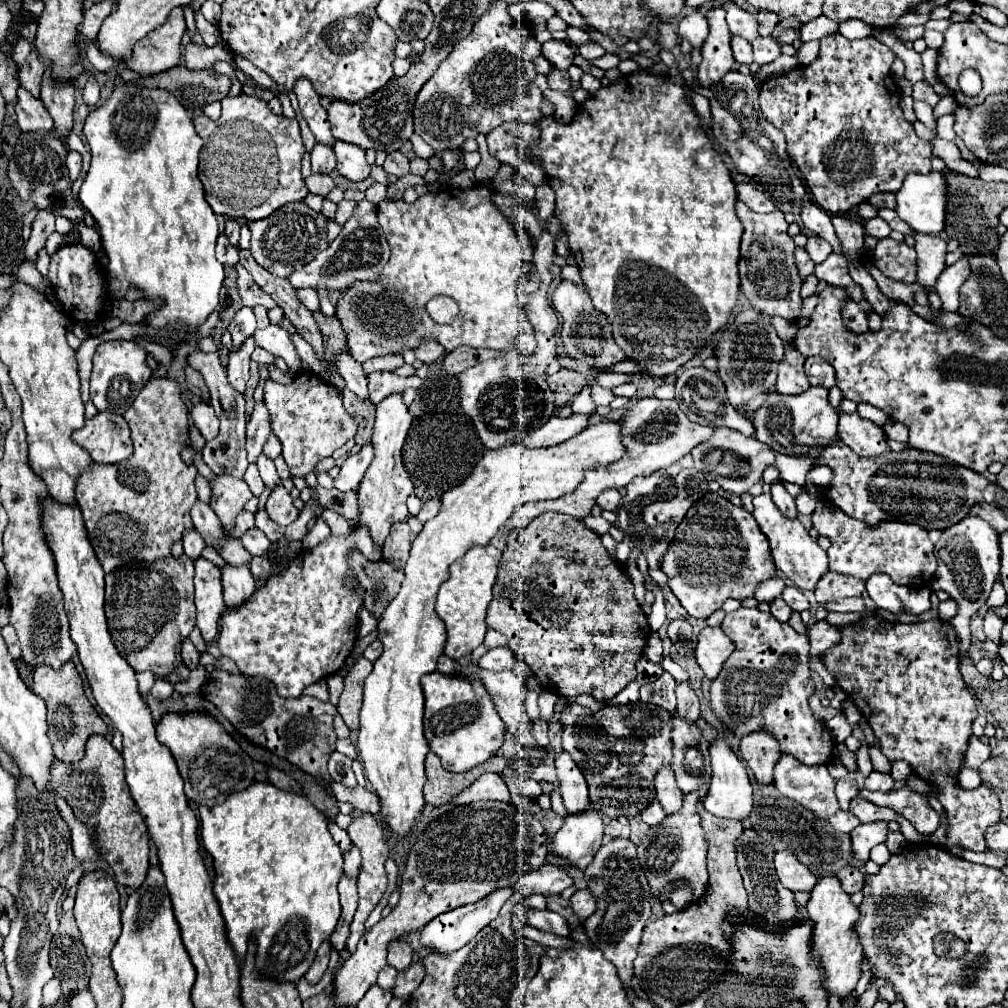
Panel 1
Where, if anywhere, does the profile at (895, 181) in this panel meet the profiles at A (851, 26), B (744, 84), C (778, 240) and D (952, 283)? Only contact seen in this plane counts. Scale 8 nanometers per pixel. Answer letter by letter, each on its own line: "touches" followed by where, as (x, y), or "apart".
A: touches (854, 36)
B: touches (785, 140)
C: apart
D: apart

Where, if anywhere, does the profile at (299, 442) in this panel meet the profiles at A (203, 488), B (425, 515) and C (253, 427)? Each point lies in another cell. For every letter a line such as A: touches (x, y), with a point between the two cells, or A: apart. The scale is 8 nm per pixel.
A: apart
B: apart
C: touches (269, 416)

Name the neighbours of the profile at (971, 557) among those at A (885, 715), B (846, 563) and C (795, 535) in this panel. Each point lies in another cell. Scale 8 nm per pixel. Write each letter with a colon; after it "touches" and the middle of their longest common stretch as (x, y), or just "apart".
A: touches (956, 637)
B: touches (936, 566)
C: apart

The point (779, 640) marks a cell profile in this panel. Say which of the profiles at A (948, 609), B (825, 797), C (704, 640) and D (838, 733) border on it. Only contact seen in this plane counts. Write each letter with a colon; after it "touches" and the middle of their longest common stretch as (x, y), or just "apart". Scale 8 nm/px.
A: apart
B: touches (802, 761)
C: touches (730, 654)
D: touches (830, 733)

